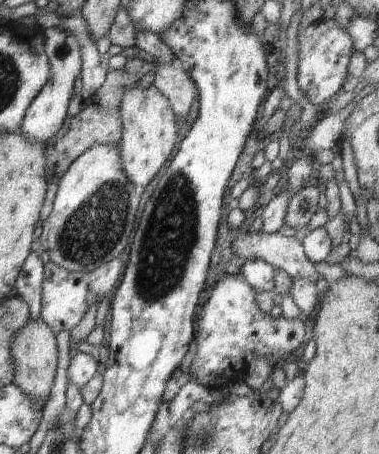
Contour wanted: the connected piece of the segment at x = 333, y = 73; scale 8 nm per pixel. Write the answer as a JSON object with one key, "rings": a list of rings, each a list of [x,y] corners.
{"rings":[[[335,17],[329,20],[319,19],[308,27],[299,27],[297,41],[299,52],[296,57],[298,61],[296,78],[299,89],[316,106],[327,99],[335,99],[337,95],[341,94],[343,84],[349,77],[347,65],[355,50],[347,28],[341,25]]]}

